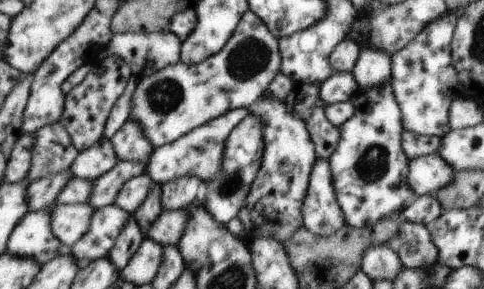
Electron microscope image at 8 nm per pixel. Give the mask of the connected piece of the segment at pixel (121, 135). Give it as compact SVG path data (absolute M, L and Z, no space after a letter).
M132 118L126 120L113 135L111 142L119 161L148 163L154 149L142 126Z

